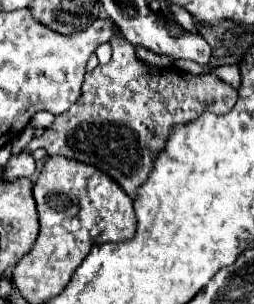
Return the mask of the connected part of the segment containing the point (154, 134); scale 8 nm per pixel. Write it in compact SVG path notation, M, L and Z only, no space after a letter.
M114 38L110 44L114 50L112 60L104 66L96 66L92 72L86 74L82 96L78 98L78 102L72 104L68 112L56 116L54 124L46 128L40 138L34 138L24 150L34 152L36 148L44 148L50 156L64 156L78 162L86 162L94 168L100 168L114 182L118 182L120 188L130 198L136 198L138 188L148 180L152 172L152 164L156 156L164 150L172 128L180 124L188 124L204 112L214 112L214 114L230 112L238 100L238 92L210 72L192 76L176 66L168 66L168 68L148 66L146 62L136 58L132 44L126 42L124 38Z

